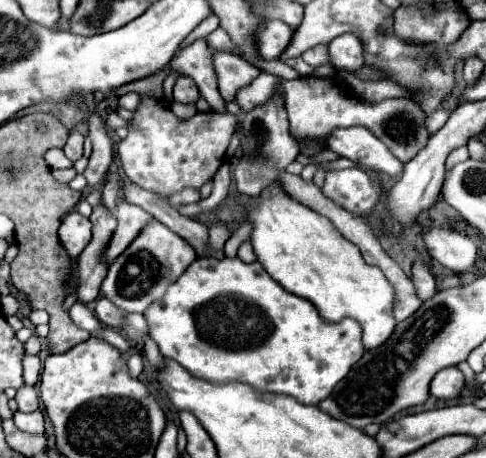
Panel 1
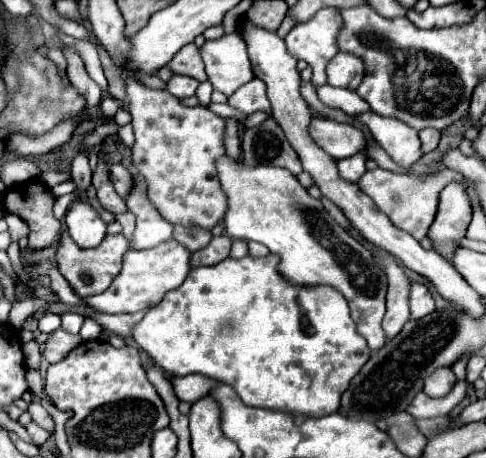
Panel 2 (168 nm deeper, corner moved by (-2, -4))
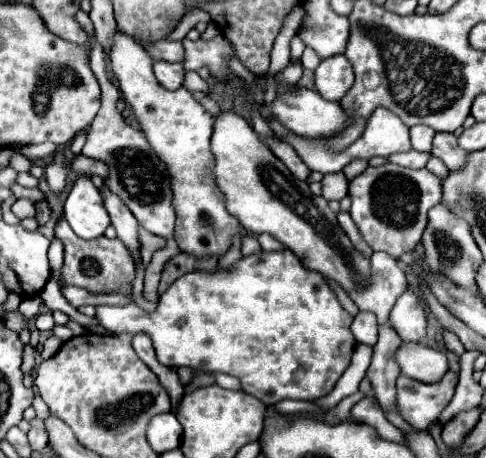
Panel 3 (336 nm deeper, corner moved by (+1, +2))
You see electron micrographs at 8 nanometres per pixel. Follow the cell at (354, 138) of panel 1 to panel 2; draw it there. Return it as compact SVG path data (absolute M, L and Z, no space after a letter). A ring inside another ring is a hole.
M313 117L311 127L309 127L309 135L333 159L345 159L345 157L351 157L359 151L365 151L365 135L363 135L363 131L359 131L353 125Z

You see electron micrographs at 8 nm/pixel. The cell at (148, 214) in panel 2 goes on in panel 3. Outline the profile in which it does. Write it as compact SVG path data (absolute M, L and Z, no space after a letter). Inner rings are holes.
M96 35L90 37L92 39L92 53L90 53L90 67L102 87L102 107L98 111L98 115L94 117L90 129L88 129L88 141L82 149L82 155L92 157L92 159L100 159L110 167L110 175L108 175L108 189L112 193L116 193L132 211L132 215L138 219L138 223L162 237L162 239L172 239L174 237L174 209L172 209L172 191L170 191L170 181L168 181L168 171L164 169L164 163L152 153L144 133L140 133L138 129L132 129L130 125L126 125L126 121L122 119L122 115L116 109L116 103L120 99L120 91L116 85L112 85L112 81L106 77L104 71L104 53L100 43L96 41Z

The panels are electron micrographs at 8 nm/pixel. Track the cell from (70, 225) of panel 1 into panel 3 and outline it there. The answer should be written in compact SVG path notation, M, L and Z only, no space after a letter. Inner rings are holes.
M78 177L64 201L64 219L72 231L82 239L96 239L104 235L110 225L110 217L102 205L98 189L90 177Z

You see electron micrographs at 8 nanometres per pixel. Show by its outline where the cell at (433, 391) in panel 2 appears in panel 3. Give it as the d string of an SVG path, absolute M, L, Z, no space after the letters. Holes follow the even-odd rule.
M402 343L396 351L396 361L406 377L422 383L438 383L448 371L446 355L422 343Z

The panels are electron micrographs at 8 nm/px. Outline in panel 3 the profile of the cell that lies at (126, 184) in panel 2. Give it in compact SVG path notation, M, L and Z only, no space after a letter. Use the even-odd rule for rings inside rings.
M78 155L70 167L78 173L78 175L100 175L102 179L108 177L108 165L104 165L104 161L96 161L96 159L90 159L86 155Z

